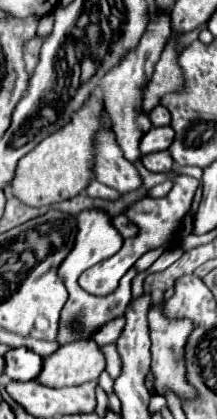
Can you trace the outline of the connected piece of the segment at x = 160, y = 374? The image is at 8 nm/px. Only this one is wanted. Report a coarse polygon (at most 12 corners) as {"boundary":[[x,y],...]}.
{"boundary":[[161,304],[149,310],[157,332],[155,392],[195,396],[185,382],[183,346],[189,320],[167,320]]}

